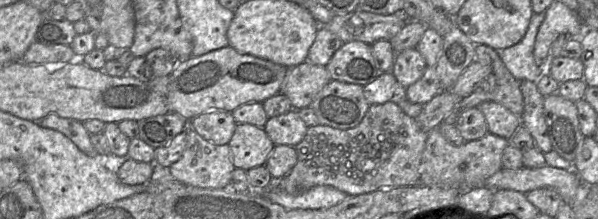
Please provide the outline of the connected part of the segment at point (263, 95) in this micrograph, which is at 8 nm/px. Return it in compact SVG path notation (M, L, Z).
M231 46L213 50L180 61L169 75L166 101L169 112L183 116L189 122L210 110L233 112L249 102L263 102L281 91L288 67L250 54L242 54Z

